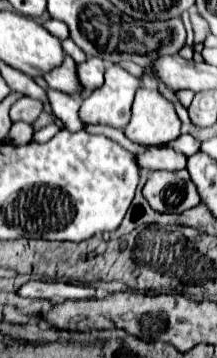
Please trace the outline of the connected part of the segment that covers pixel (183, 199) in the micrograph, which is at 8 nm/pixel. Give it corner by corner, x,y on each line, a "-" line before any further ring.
187,169
175,173
153,171
153,177
143,187
143,197
159,213
183,213
201,201

